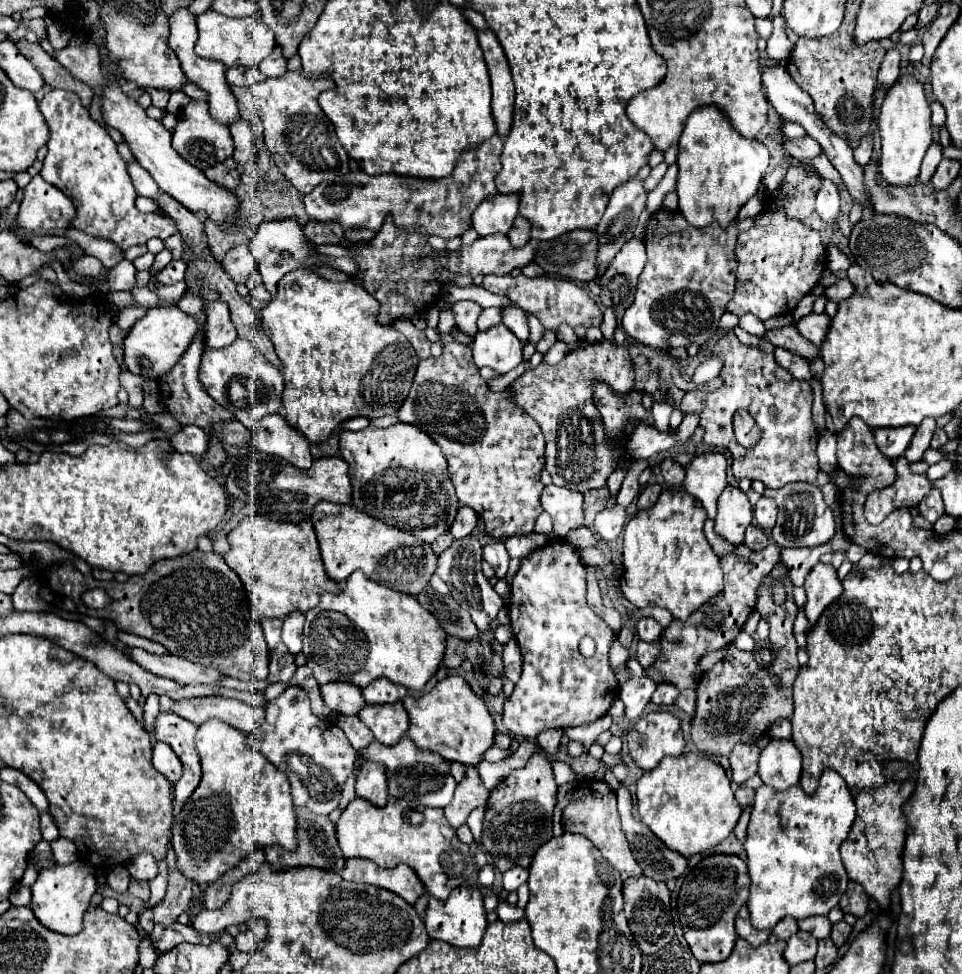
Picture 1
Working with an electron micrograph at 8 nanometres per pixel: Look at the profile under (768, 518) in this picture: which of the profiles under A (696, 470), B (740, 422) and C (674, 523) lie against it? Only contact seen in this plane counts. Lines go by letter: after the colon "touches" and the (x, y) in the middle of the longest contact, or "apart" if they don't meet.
A: apart
B: apart
C: apart

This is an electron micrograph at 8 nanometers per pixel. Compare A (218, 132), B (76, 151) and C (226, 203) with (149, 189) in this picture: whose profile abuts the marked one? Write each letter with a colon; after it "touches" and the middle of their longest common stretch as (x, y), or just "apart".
A: apart
B: touches (131, 179)
C: touches (150, 174)

